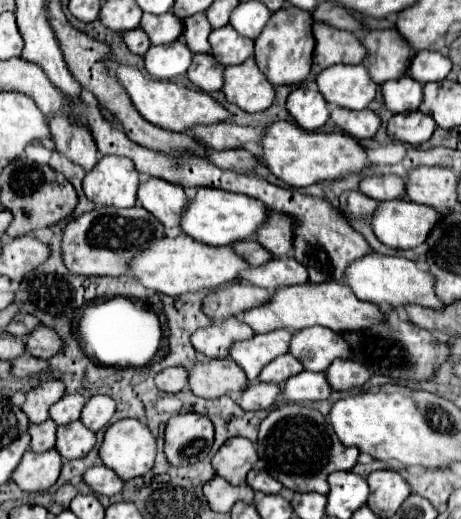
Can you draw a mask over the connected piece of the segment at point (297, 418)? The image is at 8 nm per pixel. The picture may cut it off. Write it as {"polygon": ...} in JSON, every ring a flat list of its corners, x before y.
{"polygon":[[286,404,274,408,260,424,258,456,266,462,266,472,292,492,328,494,328,474,336,470,352,470,358,458,358,448,344,446,332,424,314,408]]}

